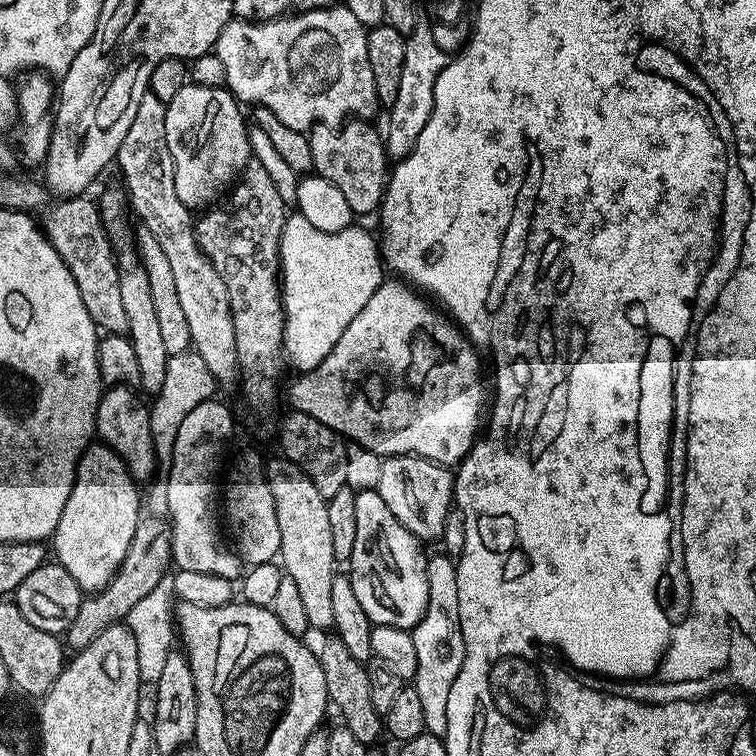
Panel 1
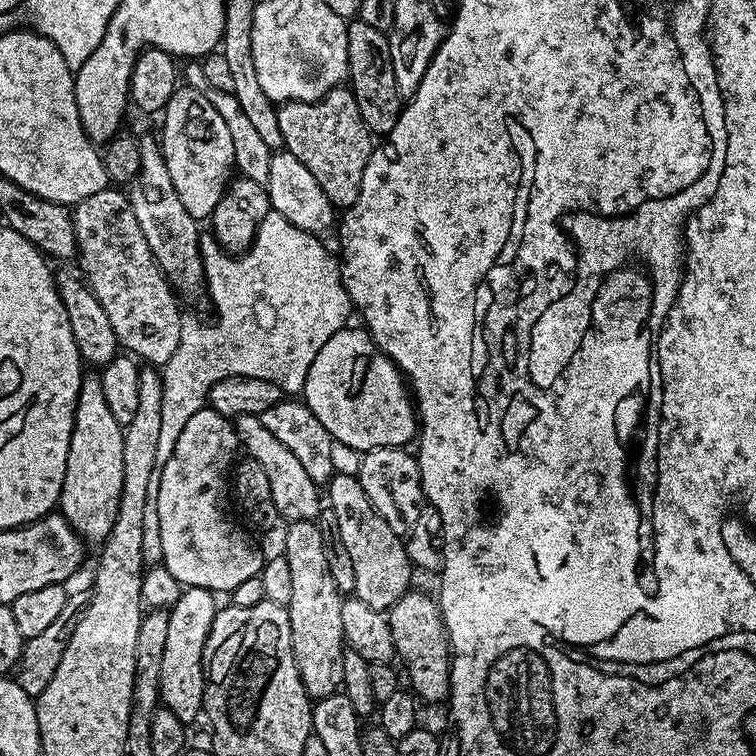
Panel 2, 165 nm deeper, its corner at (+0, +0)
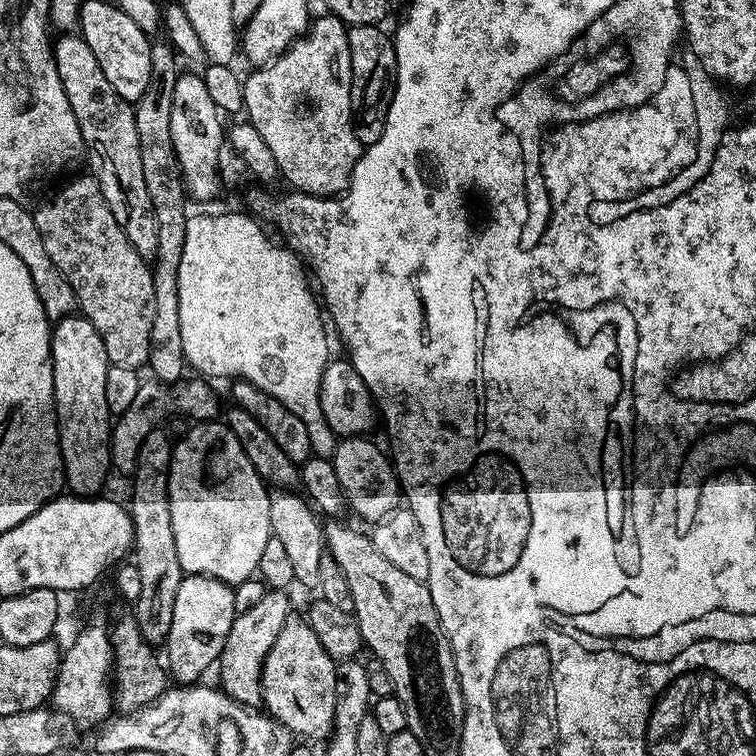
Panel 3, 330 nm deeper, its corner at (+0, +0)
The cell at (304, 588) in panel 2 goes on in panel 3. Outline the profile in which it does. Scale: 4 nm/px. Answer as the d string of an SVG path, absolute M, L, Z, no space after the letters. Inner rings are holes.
M289 615L286 626L274 638L274 646L270 646L270 654L266 654L260 675L260 698L267 715L285 724L289 732L324 742L333 730L337 661L326 654L307 619L296 615Z

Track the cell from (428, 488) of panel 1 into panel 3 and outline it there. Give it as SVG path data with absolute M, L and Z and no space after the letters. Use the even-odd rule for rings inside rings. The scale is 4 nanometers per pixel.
M349 436L341 439L336 445L336 451L330 457L334 466L334 474L338 474L338 482L344 491L344 499L349 509L353 508L367 522L384 520L391 512L395 512L402 504L402 489L391 459L380 453L376 444L371 444L364 436Z

